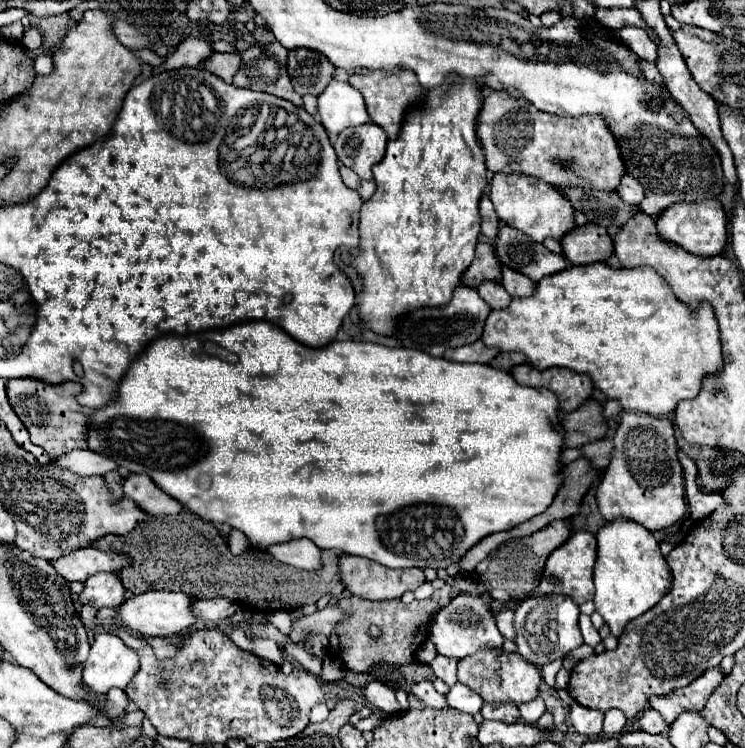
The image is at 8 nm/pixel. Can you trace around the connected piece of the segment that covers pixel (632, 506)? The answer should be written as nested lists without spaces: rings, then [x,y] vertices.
[[[645,413],[621,415],[621,425],[613,437],[613,459],[597,487],[597,505],[607,521],[623,517],[655,533],[673,527],[687,515],[683,469],[675,455],[677,441],[673,433],[673,423],[667,417],[657,419]]]

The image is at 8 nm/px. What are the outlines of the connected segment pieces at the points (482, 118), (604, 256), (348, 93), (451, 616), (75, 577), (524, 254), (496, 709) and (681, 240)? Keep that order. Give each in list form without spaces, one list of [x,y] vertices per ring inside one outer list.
[[[485,91],[481,111],[477,117],[477,139],[485,153],[485,165],[493,173],[521,173],[535,177],[551,187],[589,187],[601,191],[615,191],[619,179],[625,175],[623,159],[619,159],[619,149],[615,147],[615,139],[607,127],[603,127],[603,119],[597,115],[581,115],[581,117],[557,117],[537,111],[525,99],[511,99],[507,93]]]
[[[587,223],[583,227],[575,227],[561,241],[565,257],[573,265],[589,265],[607,261],[613,255],[613,241],[605,227],[595,223]]]
[[[333,79],[319,95],[319,117],[329,135],[339,135],[347,127],[369,123],[363,95],[349,83]]]
[[[457,595],[447,607],[443,607],[429,623],[429,639],[435,643],[437,651],[451,659],[465,659],[481,649],[503,647],[503,637],[495,625],[495,619],[483,597]]]
[[[93,547],[79,549],[53,563],[53,567],[59,571],[59,575],[63,575],[69,583],[87,581],[89,575],[95,575],[99,571],[121,571],[129,565],[131,565],[131,559],[127,555],[105,553],[105,551],[99,551]]]
[[[503,225],[499,229],[495,251],[503,265],[527,275],[533,281],[559,273],[567,267],[565,257],[547,251],[545,245],[535,243],[523,231],[517,231],[509,225]]]
[[[513,703],[507,705],[483,705],[481,709],[483,719],[501,719],[501,721],[517,721],[519,719],[519,709]]]
[[[705,199],[703,203],[681,203],[663,211],[657,217],[657,233],[697,257],[715,257],[723,253],[727,243],[727,213],[719,199]]]

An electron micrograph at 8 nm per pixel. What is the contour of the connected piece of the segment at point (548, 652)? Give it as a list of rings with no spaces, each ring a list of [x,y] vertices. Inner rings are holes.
[[[533,595],[519,603],[515,609],[515,629],[517,629],[517,647],[519,655],[541,667],[555,659],[565,659],[569,651],[583,645],[579,631],[579,605],[565,595]]]

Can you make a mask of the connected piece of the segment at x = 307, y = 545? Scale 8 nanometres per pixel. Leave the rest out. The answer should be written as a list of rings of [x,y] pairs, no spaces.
[[[309,539],[277,543],[277,545],[271,545],[267,551],[281,563],[297,567],[297,569],[317,571],[321,567],[321,549]]]

